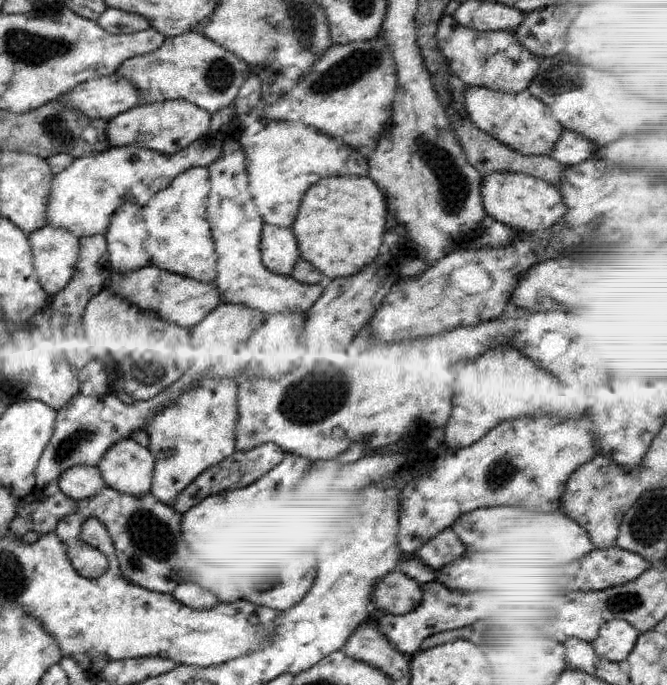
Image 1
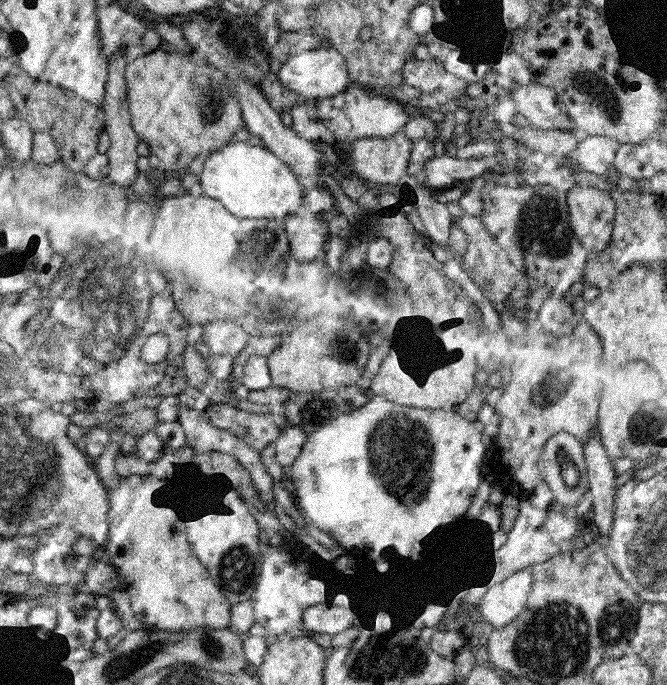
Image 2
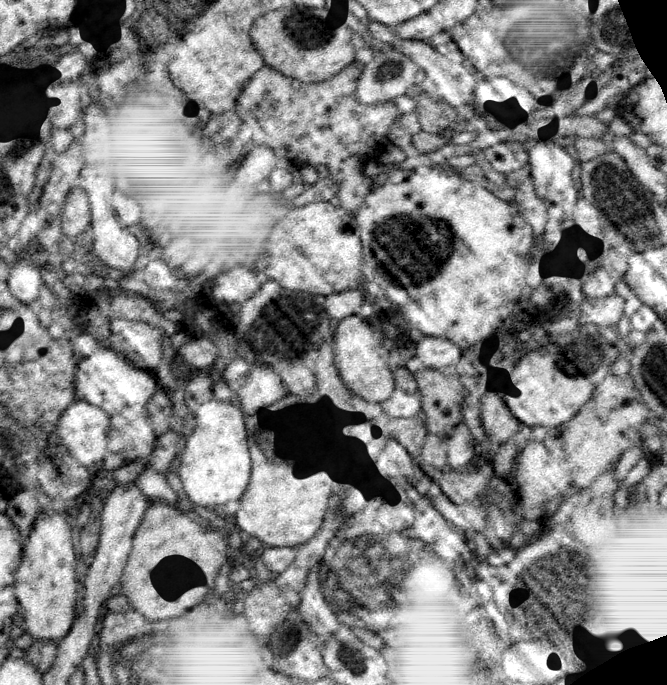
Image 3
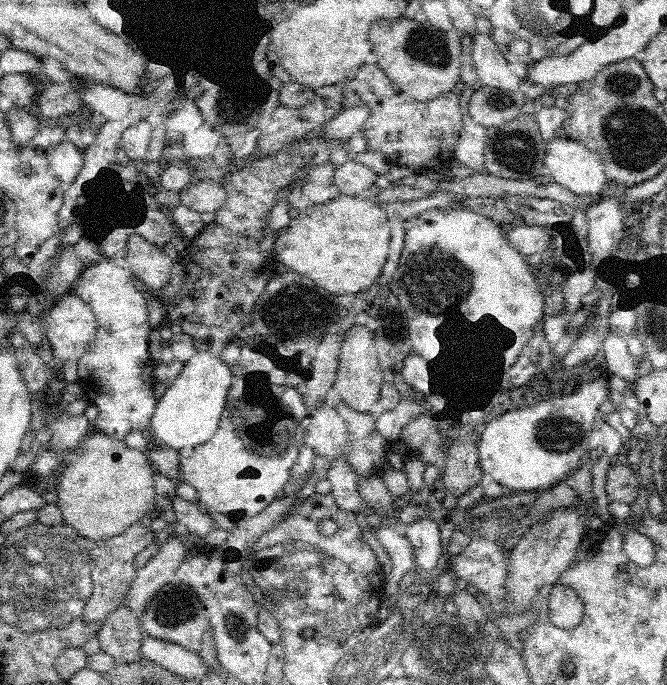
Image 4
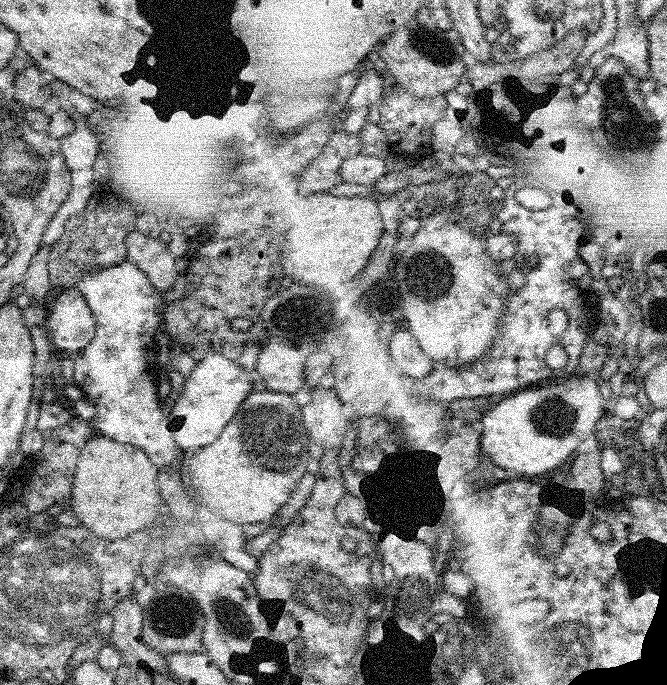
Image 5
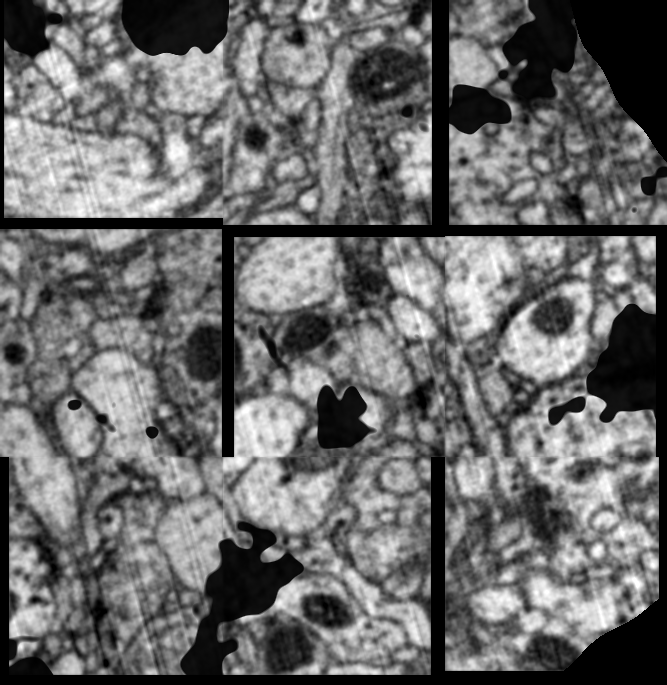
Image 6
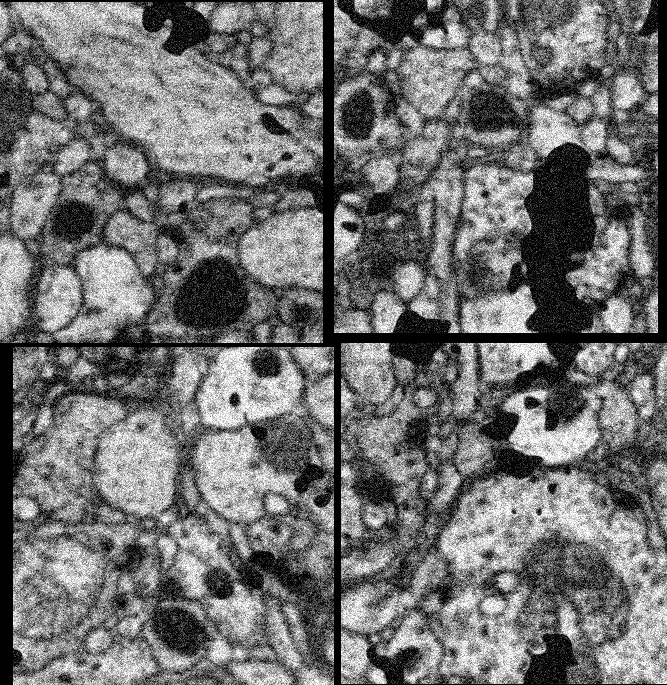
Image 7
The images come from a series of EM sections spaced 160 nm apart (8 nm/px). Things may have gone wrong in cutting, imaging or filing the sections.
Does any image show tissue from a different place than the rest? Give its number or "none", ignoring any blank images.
1

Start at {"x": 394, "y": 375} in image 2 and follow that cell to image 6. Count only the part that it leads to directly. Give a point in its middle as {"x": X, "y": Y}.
{"x": 291, "y": 270}

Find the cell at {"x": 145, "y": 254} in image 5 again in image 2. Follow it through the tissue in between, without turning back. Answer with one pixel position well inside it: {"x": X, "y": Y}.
{"x": 382, "y": 161}

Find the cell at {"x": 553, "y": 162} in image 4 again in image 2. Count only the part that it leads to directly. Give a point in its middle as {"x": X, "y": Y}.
{"x": 504, "y": 602}

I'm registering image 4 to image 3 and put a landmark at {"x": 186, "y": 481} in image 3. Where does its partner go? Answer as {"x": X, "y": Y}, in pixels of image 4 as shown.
{"x": 146, "y": 420}

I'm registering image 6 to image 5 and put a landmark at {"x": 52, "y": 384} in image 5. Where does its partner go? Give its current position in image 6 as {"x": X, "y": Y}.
{"x": 102, "y": 489}

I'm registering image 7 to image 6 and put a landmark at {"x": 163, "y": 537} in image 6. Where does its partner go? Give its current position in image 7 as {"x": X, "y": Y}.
{"x": 94, "y": 452}

